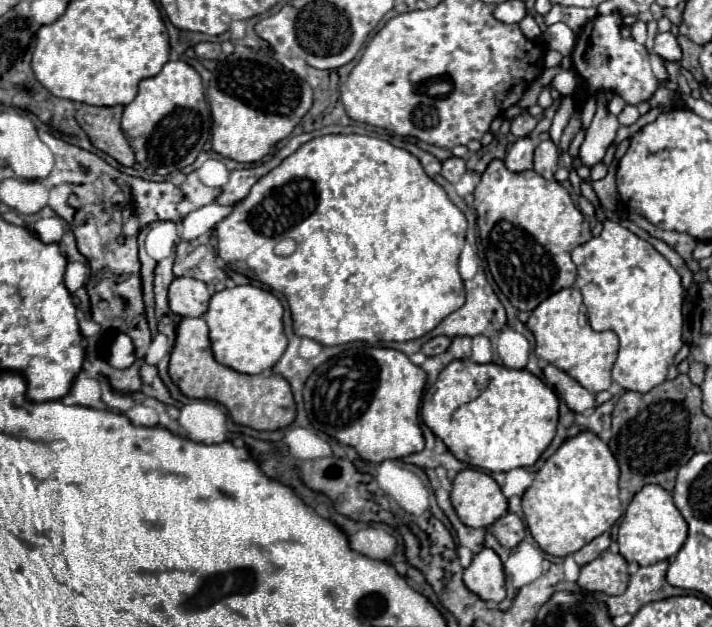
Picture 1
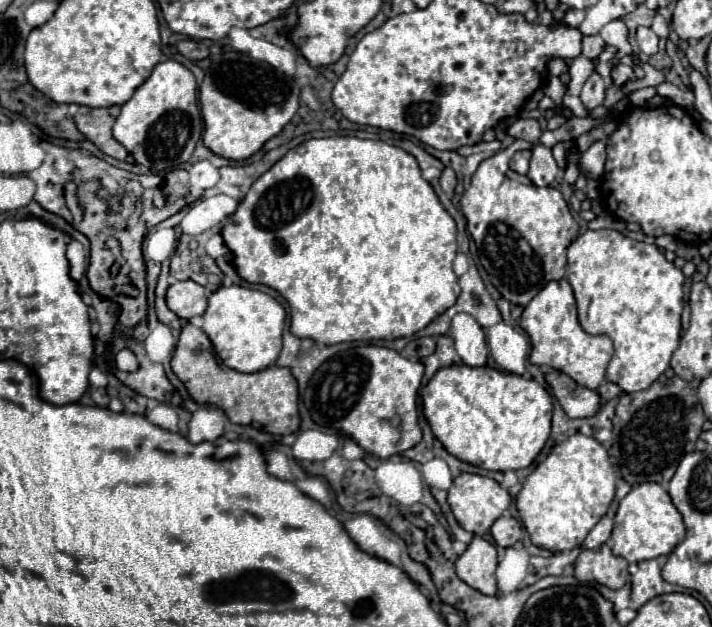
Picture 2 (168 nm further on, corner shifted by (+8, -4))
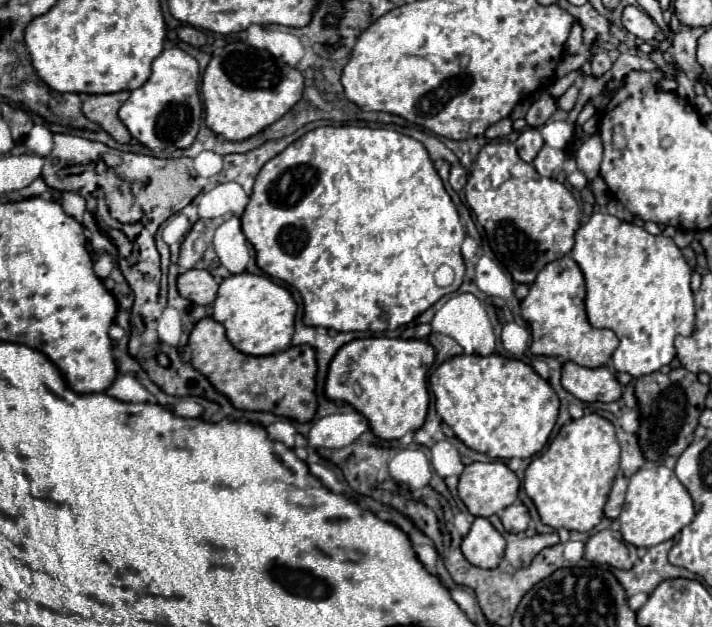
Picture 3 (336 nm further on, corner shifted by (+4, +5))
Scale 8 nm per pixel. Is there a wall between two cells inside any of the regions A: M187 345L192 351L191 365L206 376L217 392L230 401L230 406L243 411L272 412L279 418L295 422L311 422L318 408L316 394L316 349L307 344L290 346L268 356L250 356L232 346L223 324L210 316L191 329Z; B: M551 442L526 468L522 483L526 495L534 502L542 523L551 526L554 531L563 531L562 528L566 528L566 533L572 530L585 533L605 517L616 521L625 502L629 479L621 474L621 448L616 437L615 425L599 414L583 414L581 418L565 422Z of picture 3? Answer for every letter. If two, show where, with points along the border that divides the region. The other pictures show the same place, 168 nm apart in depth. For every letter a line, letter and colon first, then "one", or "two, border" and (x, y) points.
A: one
B: two, border (620, 472), (611, 483), (607, 499), (603, 505), (605, 516)

